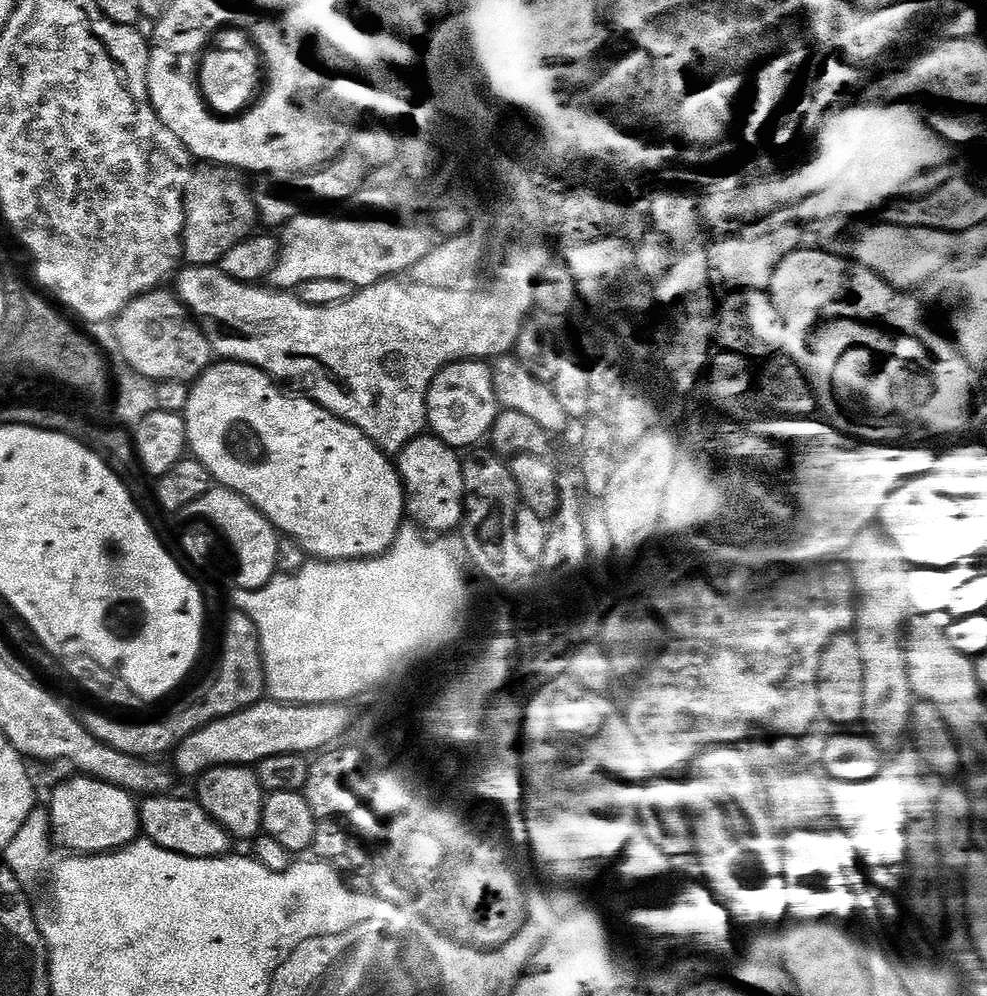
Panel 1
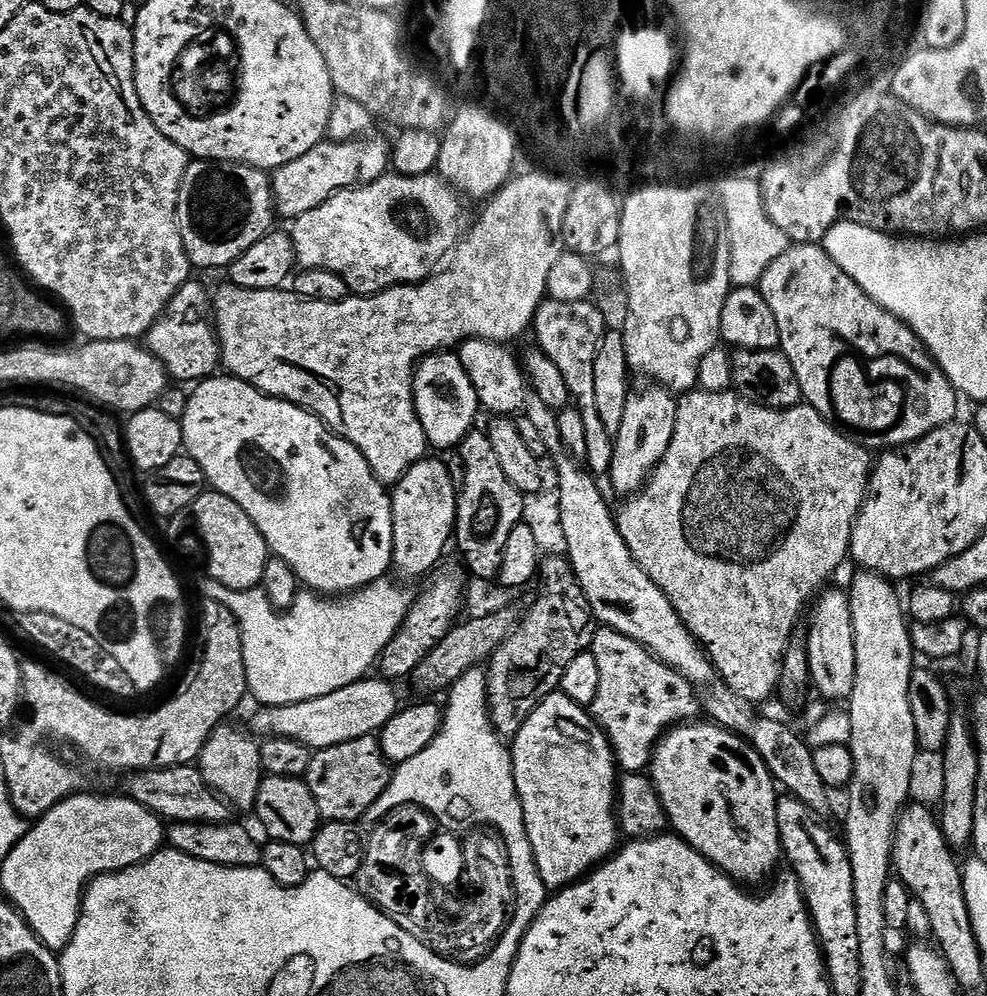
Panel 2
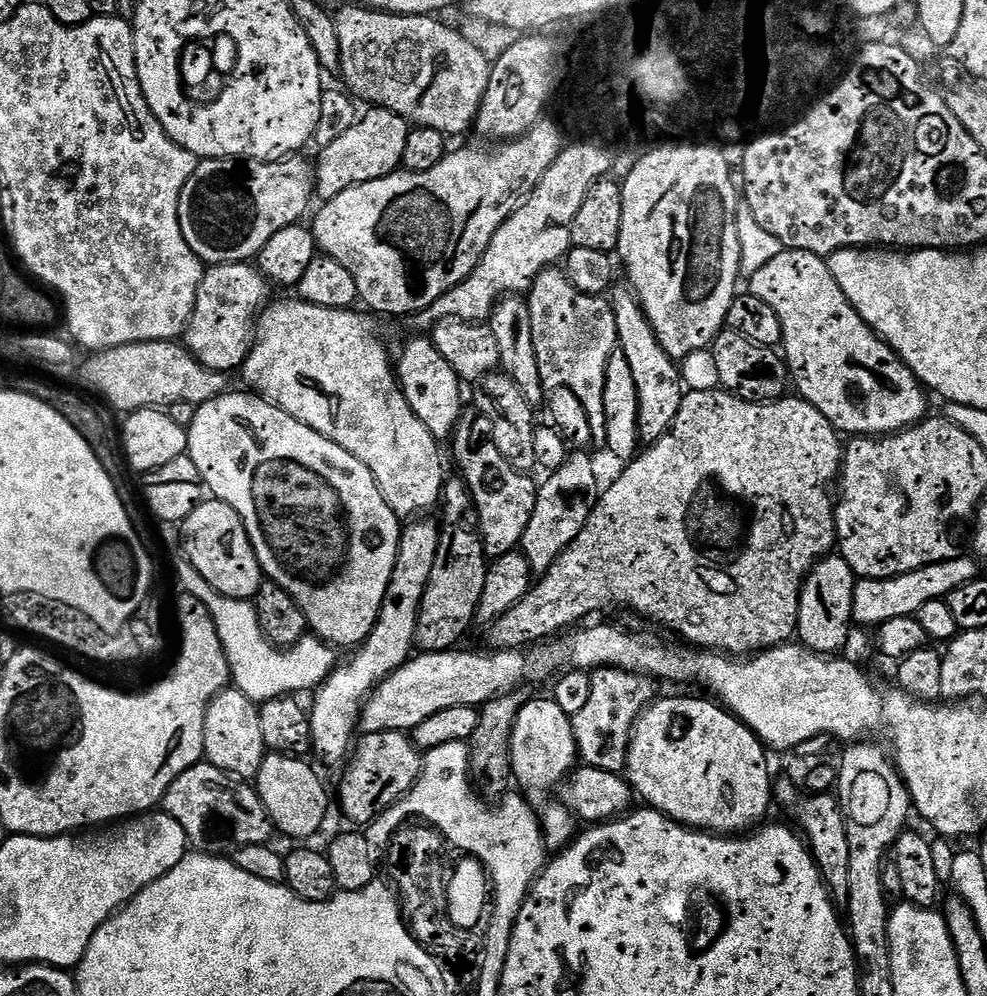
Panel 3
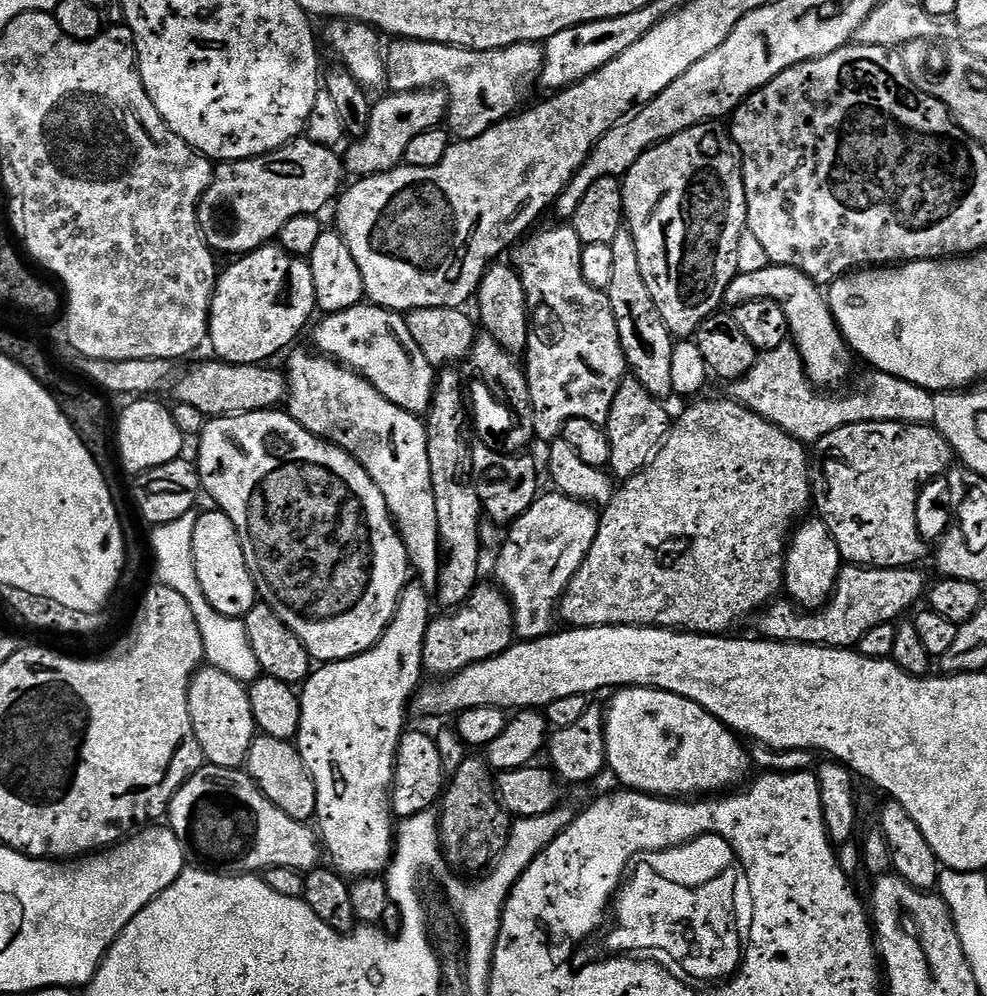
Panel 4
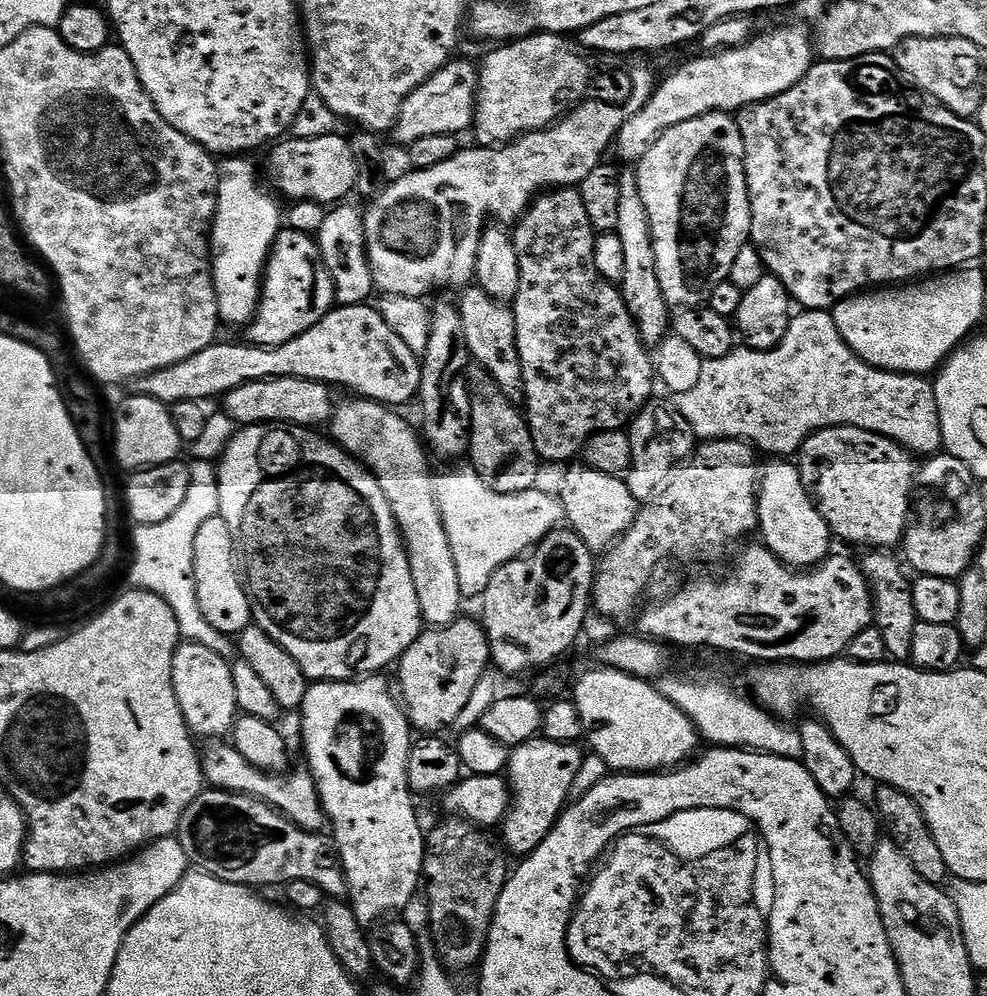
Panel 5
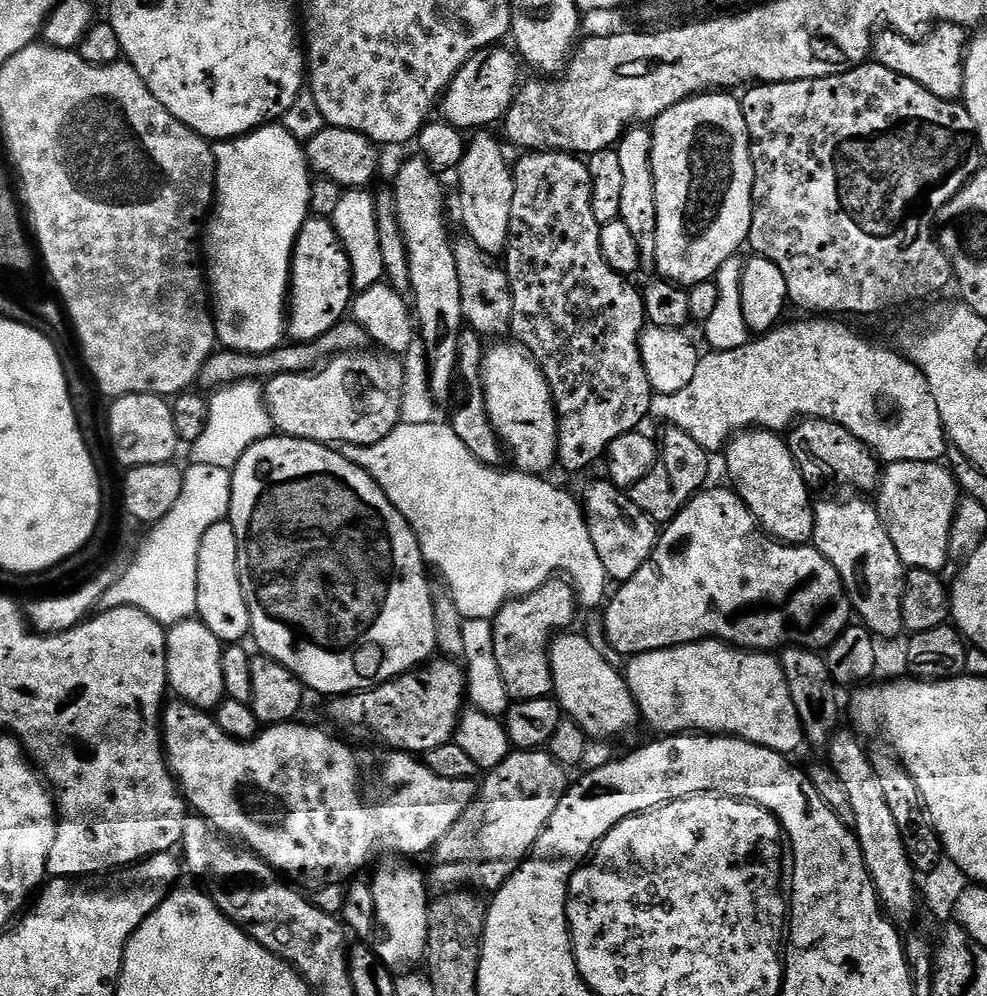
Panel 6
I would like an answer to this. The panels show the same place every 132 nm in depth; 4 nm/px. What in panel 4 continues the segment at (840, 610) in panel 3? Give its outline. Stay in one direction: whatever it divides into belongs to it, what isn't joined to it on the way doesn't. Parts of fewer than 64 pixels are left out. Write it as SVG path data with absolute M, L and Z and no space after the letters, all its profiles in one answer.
M805 519L790 537L784 561L784 588L793 596L789 597L799 607L805 610L819 610L831 600L832 593L836 591L842 557L838 550L838 542L834 542L834 534L830 534L823 520L807 520Z

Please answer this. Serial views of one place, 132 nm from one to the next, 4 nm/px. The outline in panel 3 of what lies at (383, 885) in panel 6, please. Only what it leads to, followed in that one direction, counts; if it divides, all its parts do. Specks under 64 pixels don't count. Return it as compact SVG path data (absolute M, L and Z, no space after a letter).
M420 518L400 533L400 545L390 578L390 586L380 607L376 625L363 644L355 649L356 657L339 665L332 675L315 689L316 701L310 704L312 722L312 746L328 764L343 765L350 756L350 745L358 732L360 709L372 691L390 674L394 674L410 659L416 643L416 623L420 603L430 582L430 570L434 570L434 558L438 554L440 526L434 519Z

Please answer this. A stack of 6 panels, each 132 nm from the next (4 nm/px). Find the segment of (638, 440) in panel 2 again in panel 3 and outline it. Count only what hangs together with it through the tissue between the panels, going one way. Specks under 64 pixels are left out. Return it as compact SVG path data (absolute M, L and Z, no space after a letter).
M616 286L611 289L610 303L616 312L618 348L626 354L626 362L630 362L630 374L634 376L634 386L638 392L640 439L645 445L649 445L662 439L671 428L686 392L682 387L677 361L671 360L662 350L646 314L640 308L640 301L627 287L624 288Z

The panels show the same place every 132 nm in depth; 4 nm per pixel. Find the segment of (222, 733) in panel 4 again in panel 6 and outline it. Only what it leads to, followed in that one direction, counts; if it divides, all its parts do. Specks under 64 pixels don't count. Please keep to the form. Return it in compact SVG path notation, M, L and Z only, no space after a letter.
M198 618L183 620L167 629L166 638L166 670L168 671L168 686L173 693L177 692L179 699L193 708L215 710L224 703L224 683L222 682L222 654L225 645Z

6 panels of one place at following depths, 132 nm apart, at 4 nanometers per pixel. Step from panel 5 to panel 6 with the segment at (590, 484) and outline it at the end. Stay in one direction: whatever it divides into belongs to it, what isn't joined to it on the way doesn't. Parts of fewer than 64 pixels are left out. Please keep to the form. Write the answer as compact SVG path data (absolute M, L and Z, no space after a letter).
M607 479L596 480L582 495L582 507L584 509L584 521L588 523L590 530L590 542L594 542L594 550L598 558L602 558L602 566L606 566L606 574L609 581L623 582L634 578L638 570L642 570L642 562L650 558L650 554L656 545L658 526L638 506L634 506L631 495L623 488L616 488Z

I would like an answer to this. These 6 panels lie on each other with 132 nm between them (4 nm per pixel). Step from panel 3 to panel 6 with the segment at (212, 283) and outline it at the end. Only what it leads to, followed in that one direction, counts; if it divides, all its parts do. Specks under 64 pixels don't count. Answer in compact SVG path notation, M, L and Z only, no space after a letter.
M331 219L305 220L300 227L296 245L292 248L292 270L286 305L287 335L301 344L322 338L322 334L326 334L349 315L353 299L350 262L346 258L346 250L340 245Z

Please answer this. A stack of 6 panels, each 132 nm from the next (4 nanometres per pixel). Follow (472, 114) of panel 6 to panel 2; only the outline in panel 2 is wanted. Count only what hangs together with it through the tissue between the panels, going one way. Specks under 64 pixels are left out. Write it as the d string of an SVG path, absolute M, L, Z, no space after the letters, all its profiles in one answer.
M357 138L339 142L325 142L314 146L294 162L271 173L274 212L287 222L295 222L302 214L318 210L332 196L349 188L364 188L382 178L390 168L390 144L384 140Z

